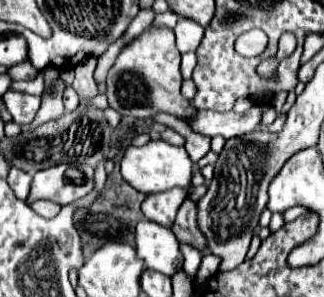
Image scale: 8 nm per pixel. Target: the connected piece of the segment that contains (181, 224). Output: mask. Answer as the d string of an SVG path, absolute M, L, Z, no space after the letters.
M186 198L178 210L176 222L172 226L172 232L176 234L176 238L184 244L190 244L192 248L196 248L202 254L208 254L208 242L206 236L200 232L198 228L198 206L192 198Z

